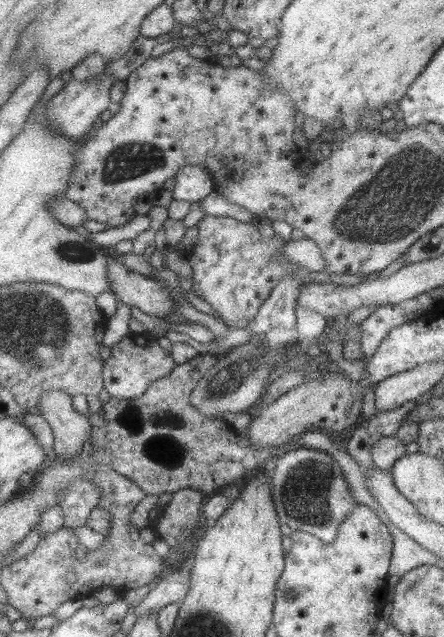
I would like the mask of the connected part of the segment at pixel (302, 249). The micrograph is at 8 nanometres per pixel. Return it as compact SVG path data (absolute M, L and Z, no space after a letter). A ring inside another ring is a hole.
M308 238L288 240L285 244L285 258L302 266L305 271L325 271L325 259L315 241Z

